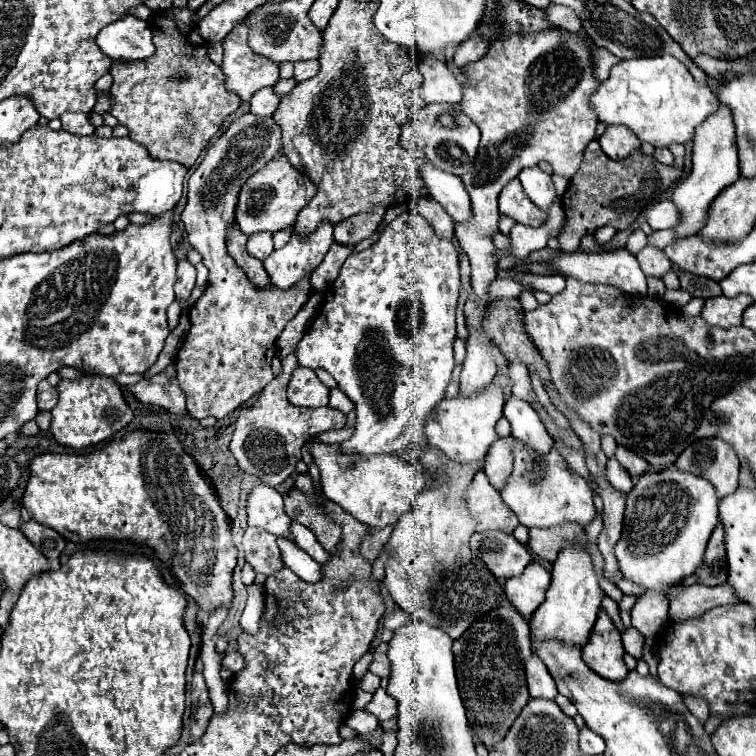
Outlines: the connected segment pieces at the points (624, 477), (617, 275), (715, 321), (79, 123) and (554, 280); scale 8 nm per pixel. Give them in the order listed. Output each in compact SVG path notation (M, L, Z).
M610 458L608 464L616 464L616 466L610 470L610 482L612 482L612 486L618 488L620 492L628 494L628 492L632 490L632 486L634 486L634 484L632 484L632 478L630 478L630 474L628 474L628 470L626 470L624 466L620 466L620 462L618 462L616 458Z
M620 248L614 252L594 252L594 254L586 254L586 252L572 252L572 254L560 254L556 260L550 262L550 266L554 268L554 272L572 278L578 278L582 282L592 282L592 284L610 284L620 288L626 294L634 294L634 296L648 296L648 284L646 284L646 276L636 260L634 254L630 254L628 250Z
M718 296L718 298L708 298L702 308L702 318L706 320L708 326L718 326L718 328L730 328L730 326L740 326L742 324L742 312L754 304L750 296Z
M66 112L60 116L62 120L62 128L72 132L72 134L92 134L94 126L88 122L88 114L80 114L80 112Z
M518 274L518 276L516 276L516 280L518 280L518 282L522 282L522 284L532 286L534 290L548 292L548 294L552 294L552 296L554 296L554 294L558 294L558 292L562 292L562 290L564 290L564 286L566 286L564 278L562 278L562 276L558 276L558 274L550 274L550 276Z

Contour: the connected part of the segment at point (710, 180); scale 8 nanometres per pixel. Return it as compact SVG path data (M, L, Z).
M720 106L716 114L712 114L708 120L704 120L704 124L700 124L700 128L696 128L694 148L692 148L692 172L684 182L680 182L674 188L672 194L672 202L680 212L680 224L672 228L676 238L688 238L698 234L708 220L708 208L714 202L714 198L726 186L730 186L738 176L740 176L740 166L738 166L738 148L734 138L732 114L726 106Z

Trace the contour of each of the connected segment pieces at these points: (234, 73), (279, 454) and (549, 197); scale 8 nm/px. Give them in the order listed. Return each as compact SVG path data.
M244 18L240 24L234 26L234 30L222 40L222 48L224 48L224 58L222 58L222 72L226 76L226 86L230 92L236 92L242 100L250 100L254 92L258 92L260 88L266 86L274 86L280 78L278 74L278 64L274 64L272 60L252 52L252 48L248 46L248 18Z
M290 354L282 362L282 372L264 386L256 402L240 410L240 416L234 424L234 434L230 440L230 452L238 460L238 466L244 474L258 476L268 486L282 484L296 468L296 462L302 458L302 446L310 436L316 436L326 430L344 428L346 416L340 410L330 406L320 408L300 408L288 402L286 386L290 372L296 368L296 356Z
M538 166L534 168L524 168L518 174L518 180L524 186L524 192L530 196L530 200L542 210L542 212L550 212L554 200L558 198L554 184L552 184L552 176L544 174Z

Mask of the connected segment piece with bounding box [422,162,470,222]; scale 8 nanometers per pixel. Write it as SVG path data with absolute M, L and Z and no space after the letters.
M432 162L422 166L422 178L430 196L444 206L454 222L464 222L470 216L470 198L462 180L436 168Z

